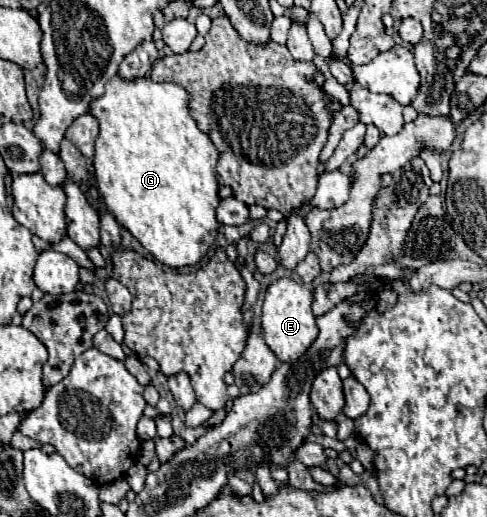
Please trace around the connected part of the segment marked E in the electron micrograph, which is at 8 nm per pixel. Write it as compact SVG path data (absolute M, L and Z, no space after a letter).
M280 278L274 282L264 298L262 306L262 330L264 330L264 342L270 346L270 350L282 360L282 362L294 362L298 360L310 344L318 336L316 318L312 314L312 288L304 282L298 282L294 278Z

